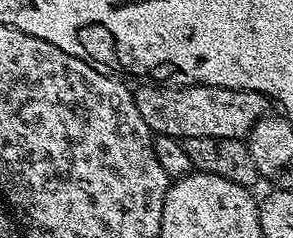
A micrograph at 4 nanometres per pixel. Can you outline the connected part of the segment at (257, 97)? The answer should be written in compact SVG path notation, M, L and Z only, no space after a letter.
M144 84L141 90L135 91L138 113L142 120L152 129L153 135L174 136L181 140L190 136L214 136L215 138L247 139L248 133L269 113L270 99L265 94L253 90L231 90L217 86L162 86L159 84Z

